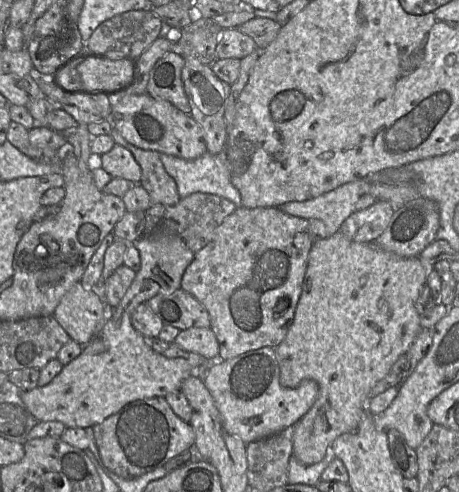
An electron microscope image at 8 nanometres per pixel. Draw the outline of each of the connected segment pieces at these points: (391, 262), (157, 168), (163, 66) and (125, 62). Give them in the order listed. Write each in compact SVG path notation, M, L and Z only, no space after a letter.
M339 230L325 239L313 243L309 253L302 293L296 307L293 322L284 340L275 348L276 359L280 368L280 384L283 387L296 388L305 379L315 380L319 386L319 393L315 403L289 431L293 442L292 454L300 463L307 466L319 463L327 455L331 455L331 445L338 436L353 432L358 428L361 418L366 411L371 389L378 381L390 373L393 364L401 355L407 353L417 335L422 330L420 315L415 308L415 303L426 285L429 269L418 256L401 257L381 249L375 242L355 242L347 238Z
M112 129L110 135L116 144L122 145L131 151L139 163L142 170L139 184L148 192L151 205L176 205L181 199L178 187L173 177L165 170L160 159L160 152L141 149L130 144L116 129Z
M178 52L165 53L152 67L147 84L147 93L163 99L185 114L191 113L191 106L182 81L184 57Z
M86 58L78 65L83 86L81 90L109 90L123 85L132 78L136 62L129 58L111 60Z

